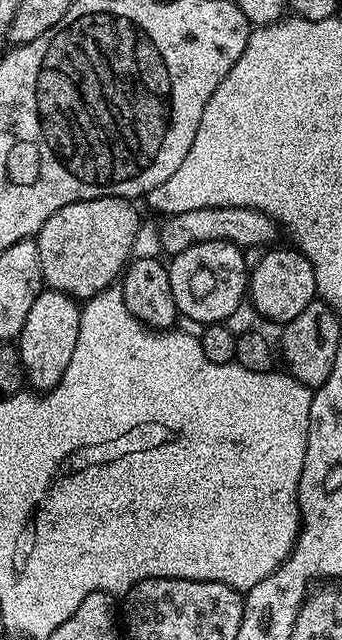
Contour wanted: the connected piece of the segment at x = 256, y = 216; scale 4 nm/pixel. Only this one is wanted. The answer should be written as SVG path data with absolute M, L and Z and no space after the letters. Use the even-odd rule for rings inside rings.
M200 207L196 211L167 216L163 221L166 222L160 225L161 252L166 255L188 251L188 247L196 247L196 243L209 241L227 241L243 251L251 251L257 245L269 246L273 242L270 240L280 233L277 221L273 221L266 213L248 207Z

